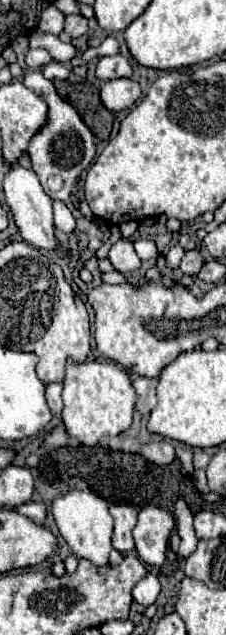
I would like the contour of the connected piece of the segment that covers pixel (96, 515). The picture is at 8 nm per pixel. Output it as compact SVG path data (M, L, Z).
M69 491L53 501L53 517L59 527L61 537L67 541L71 551L77 557L83 557L91 561L95 567L107 567L109 565L109 553L111 553L111 535L113 535L113 519L107 511L107 501L89 493L89 491Z

